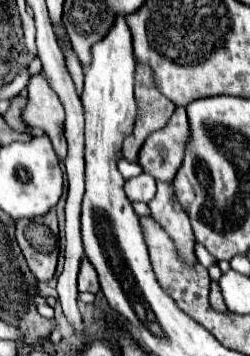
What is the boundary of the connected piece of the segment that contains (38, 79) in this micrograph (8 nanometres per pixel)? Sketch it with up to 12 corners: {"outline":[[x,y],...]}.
{"outline":[[43,71],[29,79],[21,119],[67,157],[65,111]]}

